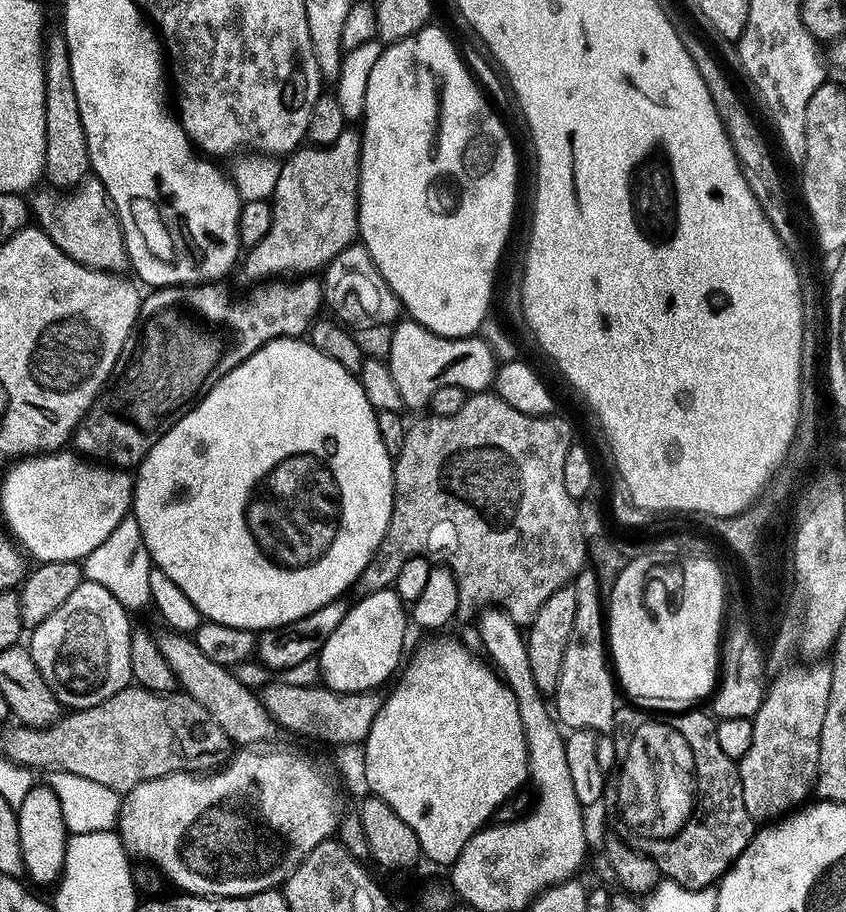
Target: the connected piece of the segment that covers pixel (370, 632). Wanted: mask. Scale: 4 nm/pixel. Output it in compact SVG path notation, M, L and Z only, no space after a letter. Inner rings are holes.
M395 590L372 592L368 596L360 596L357 601L349 607L346 618L338 622L338 628L330 634L318 655L323 683L335 692L379 689L379 684L386 683L388 679L391 681L397 675L402 664L400 651L404 648L405 601Z

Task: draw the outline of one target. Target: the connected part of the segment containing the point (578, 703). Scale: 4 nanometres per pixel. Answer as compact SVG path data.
M590 570L576 577L574 587L578 594L578 615L566 646L566 658L562 658L562 678L558 678L554 693L554 716L565 729L592 728L597 734L608 734L616 723L618 688L606 655L606 616L602 611L600 587Z

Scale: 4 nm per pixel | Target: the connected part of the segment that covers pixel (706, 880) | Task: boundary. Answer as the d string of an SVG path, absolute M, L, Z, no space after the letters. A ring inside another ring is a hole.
M707 711L704 712L684 712L681 716L673 715L671 719L666 718L666 726L674 726L674 730L680 736L684 736L684 742L692 744L694 754L698 758L702 784L698 784L692 792L704 796L698 796L698 802L702 802L702 808L698 808L700 820L692 820L692 826L688 830L690 836L686 838L686 849L674 852L672 842L650 844L644 852L657 864L664 880L673 880L681 888L706 888L715 885L743 854L758 828L757 821L753 820L746 810L746 802L742 798L742 778L737 761L721 759L720 780L710 778L708 748L714 720Z

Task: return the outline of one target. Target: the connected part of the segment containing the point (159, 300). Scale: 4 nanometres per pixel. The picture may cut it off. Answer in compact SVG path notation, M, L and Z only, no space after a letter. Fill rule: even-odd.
M312 274L293 280L296 280L293 284L280 284L284 282L261 283L259 286L253 287L256 289L245 300L231 300L220 289L221 285L216 282L205 282L195 286L169 286L149 291L152 293L149 296L147 293L140 301L139 321L130 337L130 342L125 344L124 349L120 351L120 357L116 363L116 368L112 371L111 380L108 381L104 391L96 397L95 402L92 404L92 409L88 411L88 415L80 419L80 424L74 433L75 451L85 458L91 458L93 461L103 462L105 465L125 470L132 470L139 466L146 458L146 454L154 446L154 442L158 442L158 438L162 438L162 434L166 430L174 427L176 421L184 415L186 409L195 404L201 396L208 393L226 373L237 368L244 360L249 360L264 345L279 342L285 338L303 337L311 329L312 323L321 315L320 308L325 307L323 283Z

